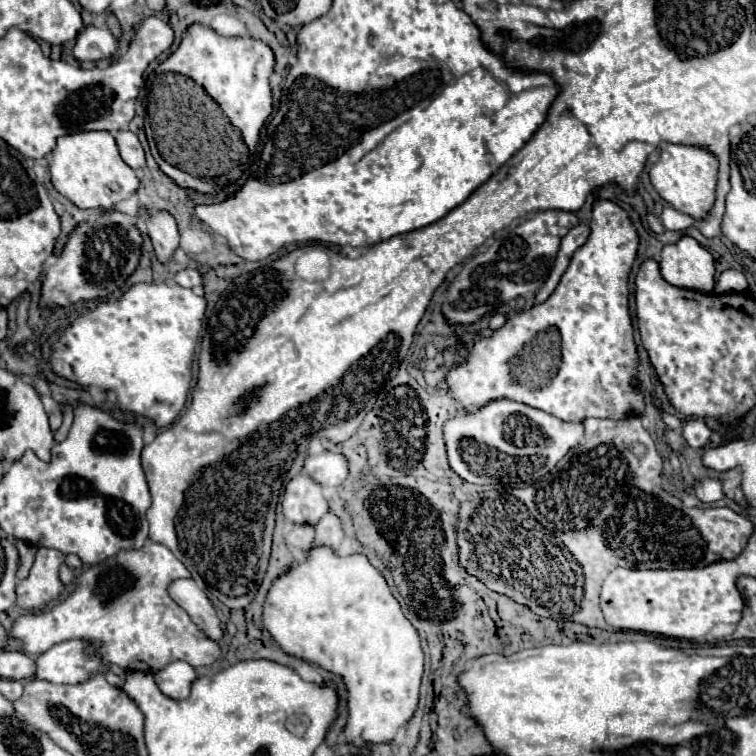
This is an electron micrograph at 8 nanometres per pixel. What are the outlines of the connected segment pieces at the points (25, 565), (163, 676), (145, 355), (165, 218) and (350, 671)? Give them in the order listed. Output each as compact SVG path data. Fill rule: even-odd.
M16 539L14 541L14 545L16 545L16 549L18 549L18 579L24 579L26 575L28 575L28 571L30 571L30 567L32 567L32 563L34 563L34 553L36 553L36 547L34 545L30 545L30 543L26 543L26 541L20 541L20 539Z
M174 661L162 671L154 673L158 689L170 699L186 699L190 695L190 685L194 683L196 673L186 661Z
M138 283L130 287L120 301L100 303L94 311L86 311L64 329L62 337L54 343L52 367L58 375L78 381L84 387L98 385L104 391L114 389L122 409L150 417L158 427L166 427L178 417L188 397L192 357L196 341L202 335L206 307L206 299L198 297L192 289L166 283Z
M166 211L150 213L146 219L146 225L148 225L148 235L150 235L154 251L156 251L156 259L160 263L168 263L180 243L178 225L176 225L174 217Z
M326 545L308 549L304 561L292 563L272 581L264 601L262 619L264 627L288 655L306 659L324 667L326 671L342 675L348 687L350 709L344 735L350 743L364 745L392 741L398 727L414 715L424 667L420 637L412 623L404 617L402 607L392 595L380 569L376 569L364 553L340 557Z

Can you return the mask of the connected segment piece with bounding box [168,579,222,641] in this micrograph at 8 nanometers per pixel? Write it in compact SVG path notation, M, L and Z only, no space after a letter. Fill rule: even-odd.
M178 579L170 583L168 593L208 637L212 637L214 641L220 641L222 629L220 629L216 611L210 599L206 597L206 593L196 587L194 579Z

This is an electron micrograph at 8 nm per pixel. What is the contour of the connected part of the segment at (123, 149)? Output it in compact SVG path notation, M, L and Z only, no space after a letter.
M118 131L116 135L116 143L118 143L118 151L120 157L132 167L132 169L140 169L146 167L146 159L144 159L144 149L138 141L138 137L132 131Z

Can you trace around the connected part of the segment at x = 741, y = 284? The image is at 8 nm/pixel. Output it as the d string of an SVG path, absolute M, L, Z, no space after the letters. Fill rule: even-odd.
M726 269L720 273L720 293L742 293L748 289L744 273L736 269Z

